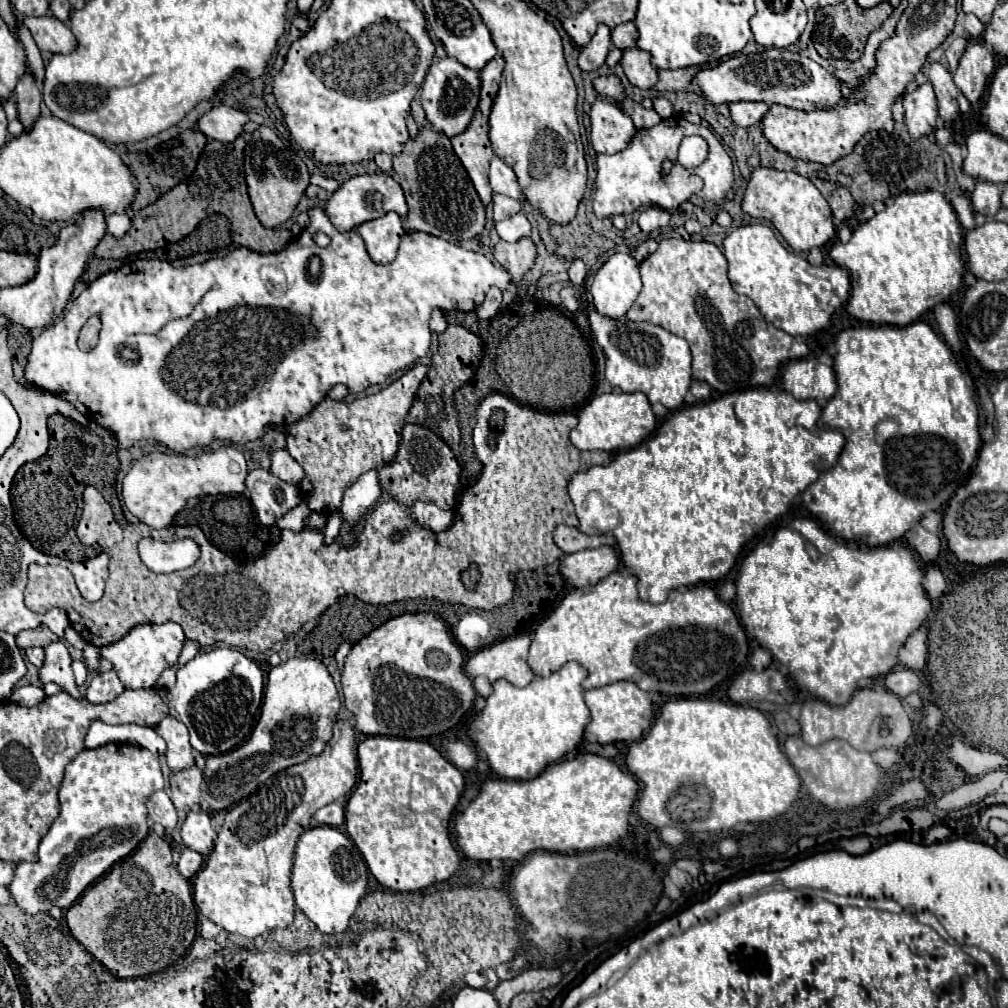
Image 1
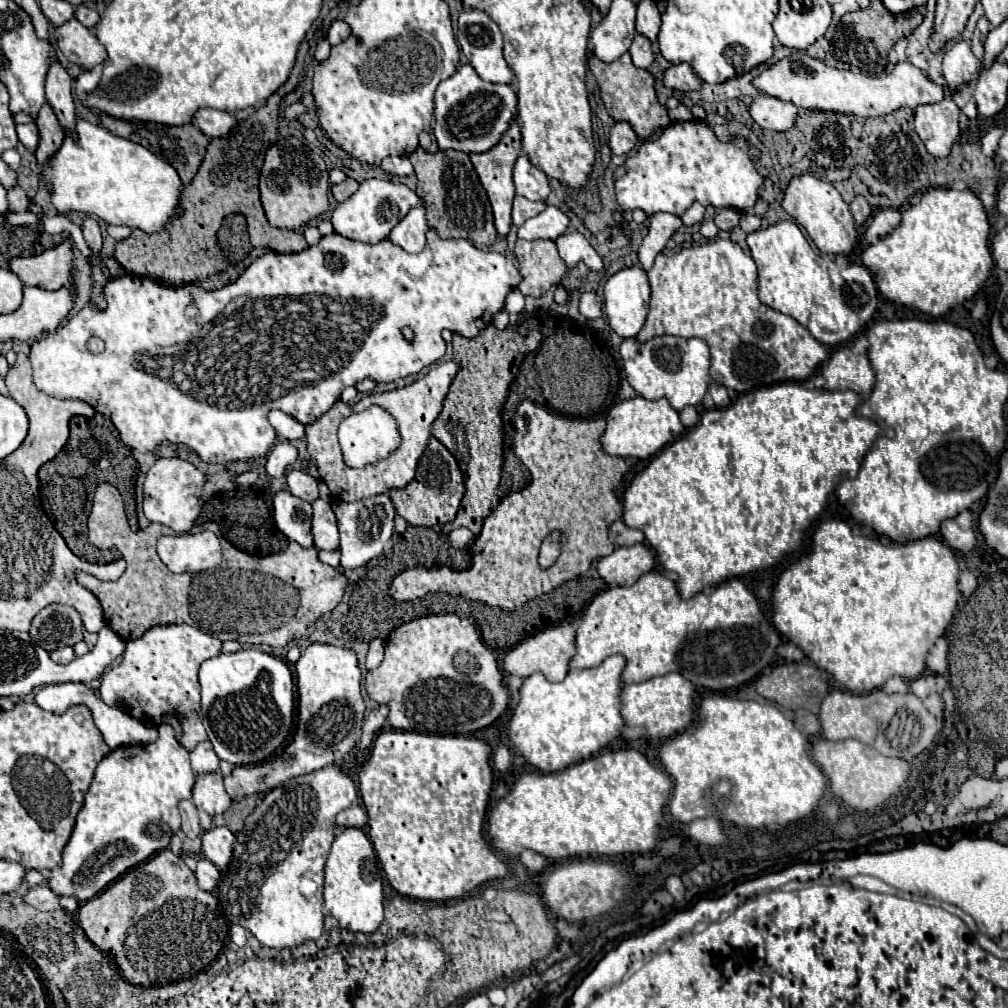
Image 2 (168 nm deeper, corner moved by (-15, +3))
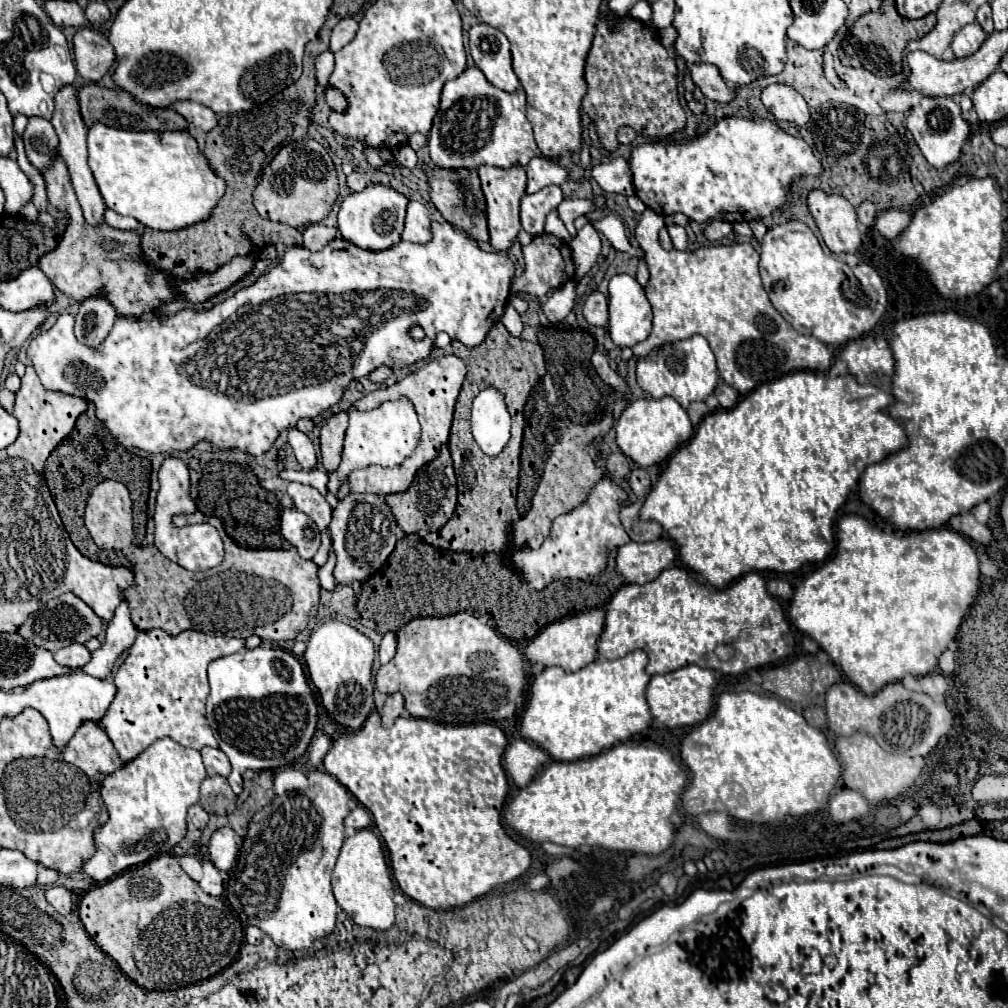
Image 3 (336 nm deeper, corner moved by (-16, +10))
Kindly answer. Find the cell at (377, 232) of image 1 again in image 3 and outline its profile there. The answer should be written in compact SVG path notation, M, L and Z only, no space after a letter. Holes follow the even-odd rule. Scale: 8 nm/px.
M410 201L406 213L406 225L402 231L402 241L410 243L428 243L432 239L430 231L430 213L424 203Z

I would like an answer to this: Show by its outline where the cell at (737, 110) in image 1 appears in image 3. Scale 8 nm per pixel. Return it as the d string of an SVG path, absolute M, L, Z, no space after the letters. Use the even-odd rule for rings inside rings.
M768 85L762 89L762 103L778 121L790 121L796 125L804 125L810 119L810 111L806 101L798 91L786 85Z

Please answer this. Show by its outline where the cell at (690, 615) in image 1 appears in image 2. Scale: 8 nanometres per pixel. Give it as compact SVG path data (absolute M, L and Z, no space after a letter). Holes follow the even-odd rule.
M647 572L637 584L627 588L609 588L599 592L591 604L583 610L583 620L577 628L577 654L573 656L573 668L595 668L605 658L621 654L627 660L623 670L623 682L645 682L669 672L681 672L683 678L695 686L709 690L733 688L749 682L757 676L773 658L781 644L781 634L765 618L755 594L739 580L731 578L711 590L711 596L699 592L689 600L679 596L675 582L661 572Z

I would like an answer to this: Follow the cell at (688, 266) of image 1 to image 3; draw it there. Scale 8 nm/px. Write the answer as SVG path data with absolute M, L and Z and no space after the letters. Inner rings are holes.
M646 209L636 225L636 239L646 253L650 269L646 297L654 311L654 329L648 339L632 347L634 357L648 355L662 343L674 343L698 333L710 343L720 377L742 395L790 371L828 371L832 365L828 347L812 335L798 333L772 307L758 273L760 255L750 243L712 245L696 251L666 251L658 239L663 227L664 215L652 209Z

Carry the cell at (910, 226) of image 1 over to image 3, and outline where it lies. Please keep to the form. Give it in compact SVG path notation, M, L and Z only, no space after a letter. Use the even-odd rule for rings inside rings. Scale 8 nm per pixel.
M992 177L968 179L966 183L952 185L944 193L932 197L928 205L918 207L912 213L910 225L894 241L892 251L914 259L942 297L966 299L966 297L978 295L994 279L996 267L1000 265L1002 245L1004 245L1004 225L1002 223L1004 223L1002 197L1000 197L1000 189L996 187L996 181Z

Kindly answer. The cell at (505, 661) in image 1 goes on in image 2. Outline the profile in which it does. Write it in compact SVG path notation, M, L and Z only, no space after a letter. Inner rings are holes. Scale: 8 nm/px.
M557 624L537 632L535 636L525 638L515 648L507 650L503 658L503 670L511 676L523 676L523 678L535 672L543 672L547 680L561 682L569 672L571 658L575 656L575 630L577 630L575 624Z

